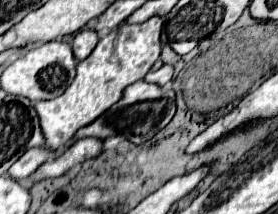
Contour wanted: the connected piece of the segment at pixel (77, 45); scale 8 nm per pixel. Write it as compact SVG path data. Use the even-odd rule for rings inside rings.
M81 29L81 31L75 35L73 43L71 43L73 53L75 53L75 59L79 59L79 61L85 59L85 57L95 49L97 41L99 41L99 37L97 37L97 33L95 33L93 29Z

